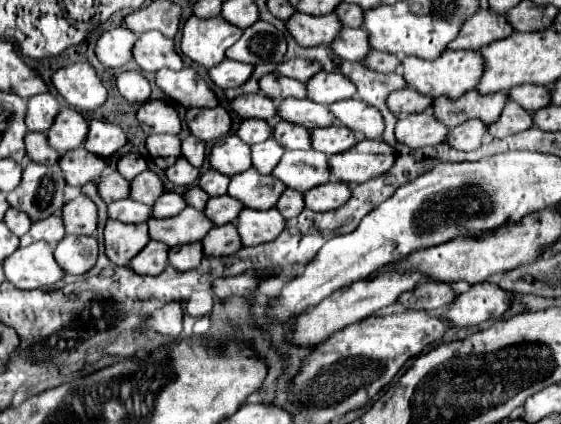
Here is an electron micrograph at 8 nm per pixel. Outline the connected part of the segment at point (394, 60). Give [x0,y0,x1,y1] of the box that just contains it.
[365,52,401,72]

